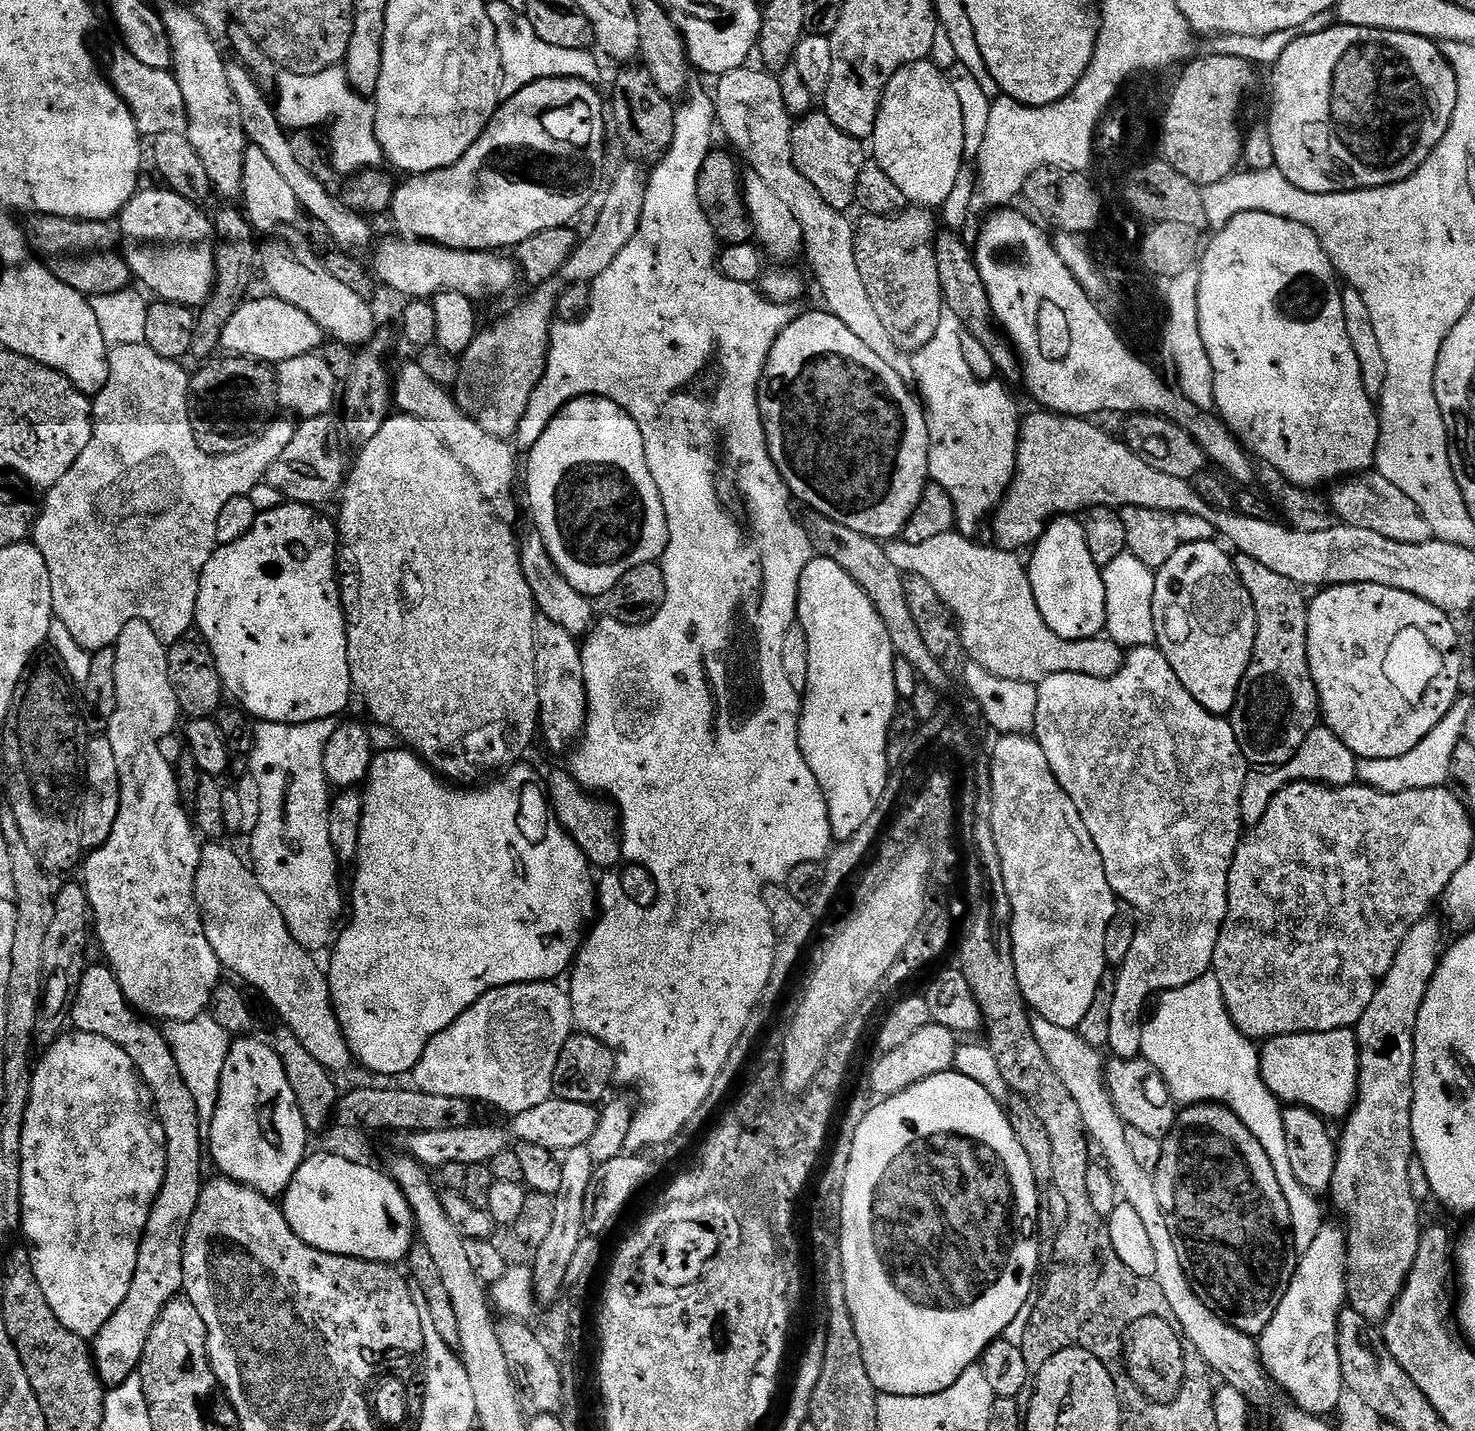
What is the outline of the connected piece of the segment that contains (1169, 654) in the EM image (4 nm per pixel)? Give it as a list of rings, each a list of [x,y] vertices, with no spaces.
[[[1192,540],[1189,544],[1187,541],[1181,543],[1178,550],[1174,550],[1170,562],[1166,562],[1166,566],[1162,566],[1155,575],[1156,585],[1154,586],[1153,596],[1154,630],[1156,631],[1155,647],[1159,648],[1160,653],[1166,658],[1166,662],[1170,662],[1174,674],[1178,674],[1178,682],[1182,682],[1182,686],[1186,686],[1186,690],[1194,698],[1194,702],[1201,704],[1206,711],[1214,716],[1227,717],[1238,698],[1240,683],[1252,661],[1252,651],[1256,641],[1256,611],[1246,586],[1242,586],[1242,582],[1238,578],[1233,557],[1231,555],[1228,557],[1218,545],[1211,544],[1208,540]]]

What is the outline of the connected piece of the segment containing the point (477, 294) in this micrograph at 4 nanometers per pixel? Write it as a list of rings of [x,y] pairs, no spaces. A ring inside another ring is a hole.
[[[395,238],[377,247],[374,276],[381,285],[401,292],[404,298],[431,298],[437,292],[466,294],[474,302],[483,296],[500,296],[518,280],[518,268],[507,255],[490,252],[467,252],[429,244],[426,240]],[[384,283],[384,284],[383,284]]]

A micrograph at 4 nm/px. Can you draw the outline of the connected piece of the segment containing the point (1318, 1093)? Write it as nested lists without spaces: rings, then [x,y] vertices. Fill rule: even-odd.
[[[1352,1028],[1274,1036],[1263,1041],[1259,1053],[1262,1082],[1285,1105],[1309,1108],[1329,1121],[1352,1111],[1360,1081],[1360,1051]]]

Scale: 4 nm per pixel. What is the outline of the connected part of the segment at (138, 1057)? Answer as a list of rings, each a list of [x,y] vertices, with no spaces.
[[[103,963],[95,964],[85,968],[82,982],[76,988],[76,998],[70,1009],[71,1027],[77,1032],[98,1034],[126,1050],[154,1105],[154,1115],[164,1131],[166,1146],[166,1178],[146,1222],[130,1290],[122,1306],[114,1310],[110,1322],[98,1330],[90,1344],[100,1383],[115,1386],[126,1382],[126,1378],[139,1369],[150,1330],[154,1330],[154,1322],[158,1322],[158,1314],[162,1314],[172,1299],[181,1295],[184,1287],[184,1239],[190,1218],[198,1206],[202,1187],[200,1171],[205,1163],[202,1157],[206,1144],[202,1139],[198,1106],[194,1106],[194,1097],[190,1095],[186,1082],[182,1082],[182,1074],[178,1070],[178,1062],[174,1062],[168,1039],[151,1019],[134,1011],[122,994],[122,986],[118,986],[118,978],[112,969]]]

